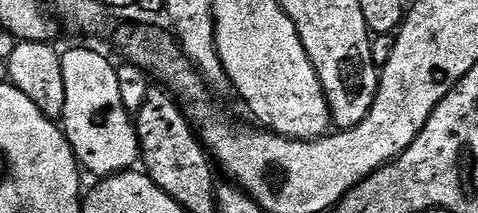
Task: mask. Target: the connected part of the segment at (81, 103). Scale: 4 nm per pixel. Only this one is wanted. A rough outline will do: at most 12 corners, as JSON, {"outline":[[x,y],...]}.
{"outline":[[91,48],[62,53],[61,127],[84,173],[140,163],[115,68]]}

